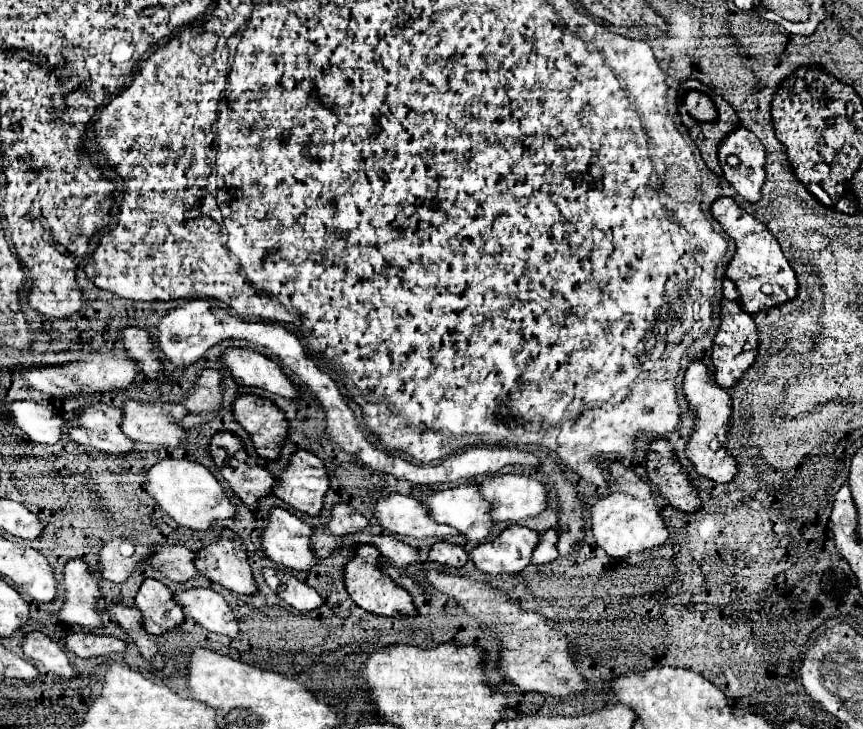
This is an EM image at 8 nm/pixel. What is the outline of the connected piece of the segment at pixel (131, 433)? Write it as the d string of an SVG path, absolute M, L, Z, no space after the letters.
M125 399L121 411L121 431L129 439L159 447L179 447L179 443L183 443L185 431L177 425L187 413L183 405L179 407L171 401L161 405L159 401L143 403L139 399Z

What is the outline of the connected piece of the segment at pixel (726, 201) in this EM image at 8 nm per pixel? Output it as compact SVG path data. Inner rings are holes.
M719 197L711 203L711 215L719 221L723 231L735 241L735 255L727 265L727 277L733 279L739 291L739 305L747 313L757 313L763 307L779 305L785 299L795 297L797 281L791 265L783 257L783 251L777 239L767 231L763 223L753 219L747 211L743 211L731 197Z

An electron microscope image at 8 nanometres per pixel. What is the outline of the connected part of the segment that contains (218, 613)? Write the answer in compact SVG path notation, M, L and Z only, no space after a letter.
M193 587L181 593L173 593L173 601L183 609L187 617L203 625L205 629L219 635L227 635L231 639L239 639L241 631L235 623L235 615L231 607L213 589Z

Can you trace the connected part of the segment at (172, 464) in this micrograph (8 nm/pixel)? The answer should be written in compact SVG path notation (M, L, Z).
M187 457L159 459L145 477L145 491L155 499L155 503L169 513L179 525L189 529L209 529L217 519L231 519L235 515L235 507L231 505L223 485L209 473L209 469L197 461Z

